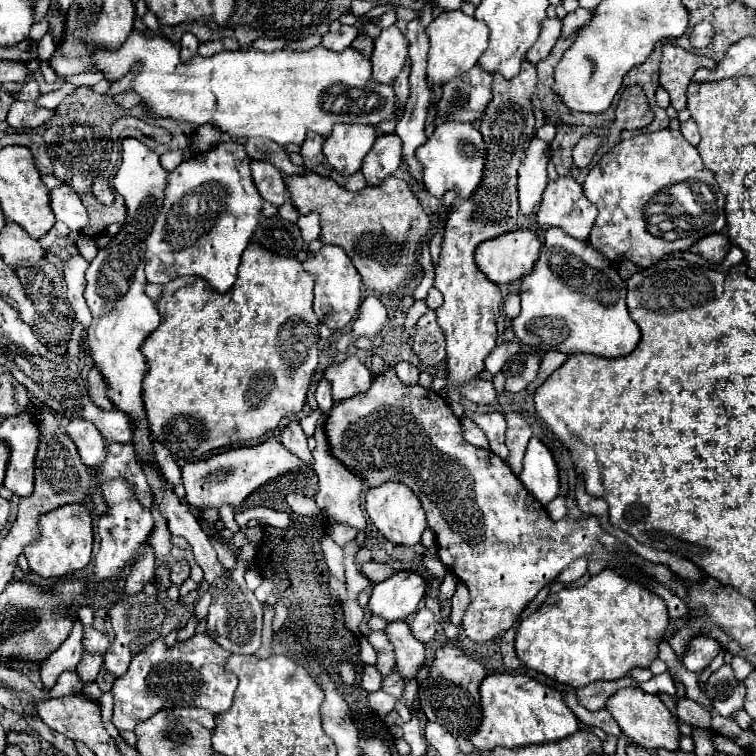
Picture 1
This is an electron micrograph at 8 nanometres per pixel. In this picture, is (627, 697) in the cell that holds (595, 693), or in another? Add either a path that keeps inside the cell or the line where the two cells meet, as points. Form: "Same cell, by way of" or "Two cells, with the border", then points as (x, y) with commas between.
Two cells, with the border (606, 708), (608, 700), (618, 690), (622, 690), (622, 688), (636, 686)

